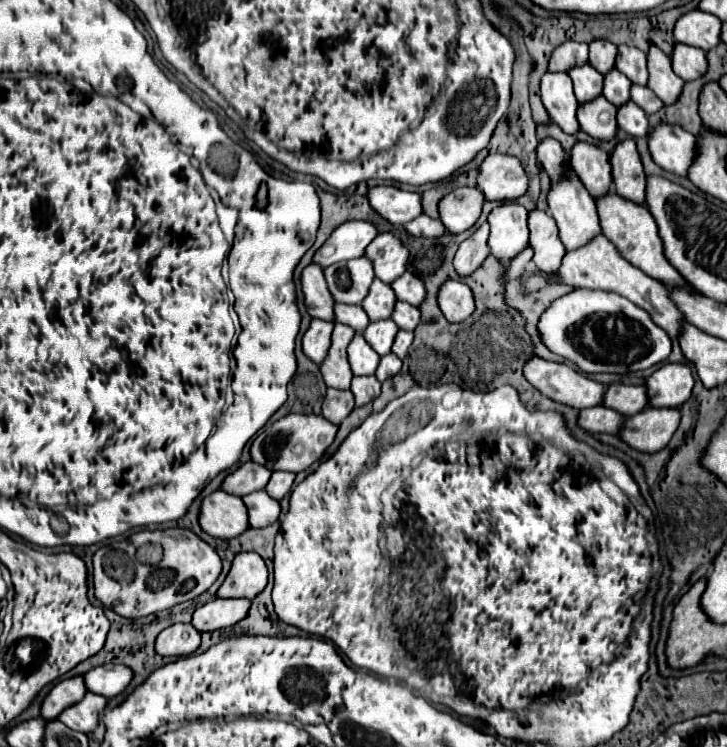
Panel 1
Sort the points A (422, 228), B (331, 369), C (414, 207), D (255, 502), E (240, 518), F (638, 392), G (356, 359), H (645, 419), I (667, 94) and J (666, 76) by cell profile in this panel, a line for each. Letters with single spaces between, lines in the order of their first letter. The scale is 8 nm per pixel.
A
B
C
D
E
F
G
H
I J

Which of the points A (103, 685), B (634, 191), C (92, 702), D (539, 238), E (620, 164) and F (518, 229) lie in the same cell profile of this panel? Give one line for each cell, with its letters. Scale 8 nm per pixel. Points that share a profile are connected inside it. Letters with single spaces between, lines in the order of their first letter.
A
B E
C
D
F

